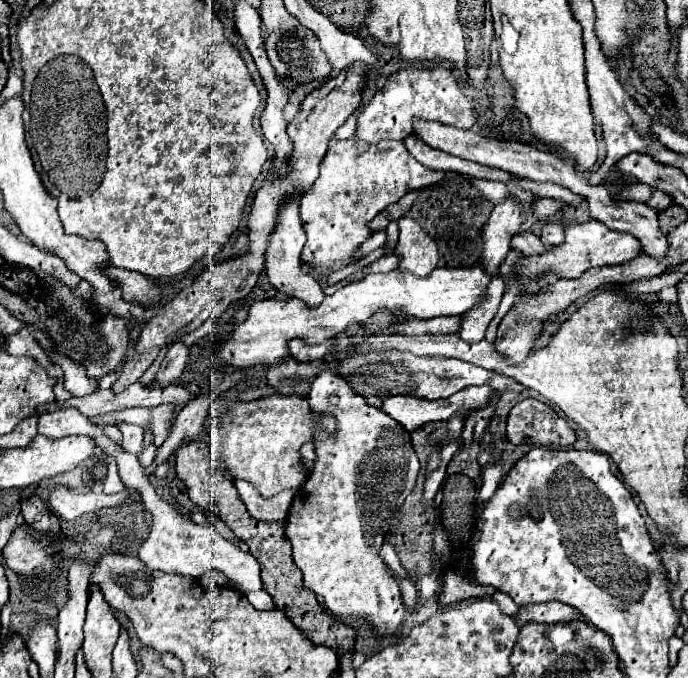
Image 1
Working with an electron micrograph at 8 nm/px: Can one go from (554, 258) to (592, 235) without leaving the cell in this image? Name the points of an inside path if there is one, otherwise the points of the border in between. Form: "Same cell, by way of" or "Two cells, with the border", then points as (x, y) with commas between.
Same cell, by way of (576, 241)

